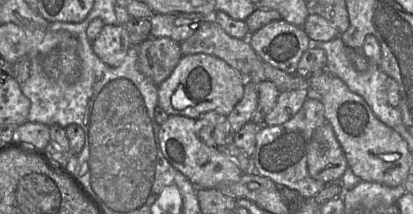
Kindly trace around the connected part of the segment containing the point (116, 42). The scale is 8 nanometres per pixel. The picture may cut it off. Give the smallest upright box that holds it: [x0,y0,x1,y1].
[91,25,131,67]

